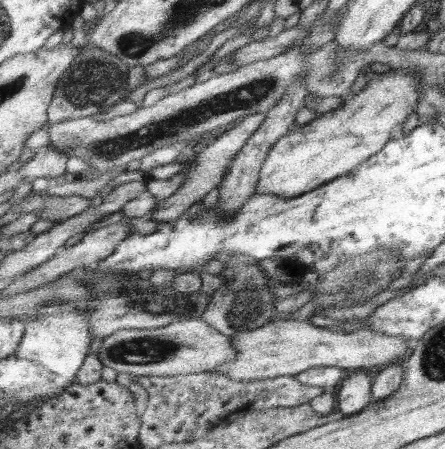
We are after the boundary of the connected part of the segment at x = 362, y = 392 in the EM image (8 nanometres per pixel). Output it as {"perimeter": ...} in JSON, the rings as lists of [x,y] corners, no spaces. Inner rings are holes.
{"perimeter":[[[355,371],[346,377],[337,394],[340,411],[344,416],[354,416],[364,412],[373,398],[373,380],[364,372]]]}

